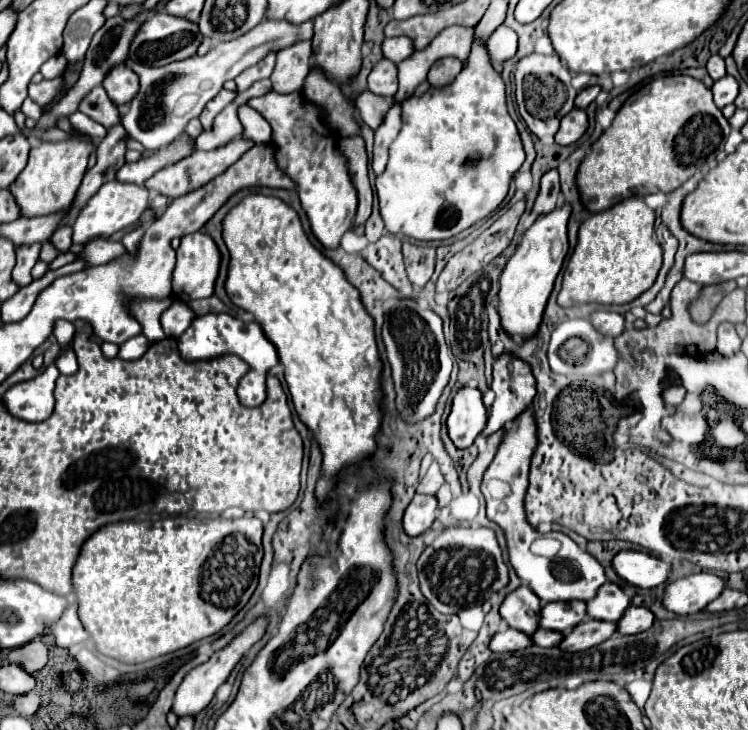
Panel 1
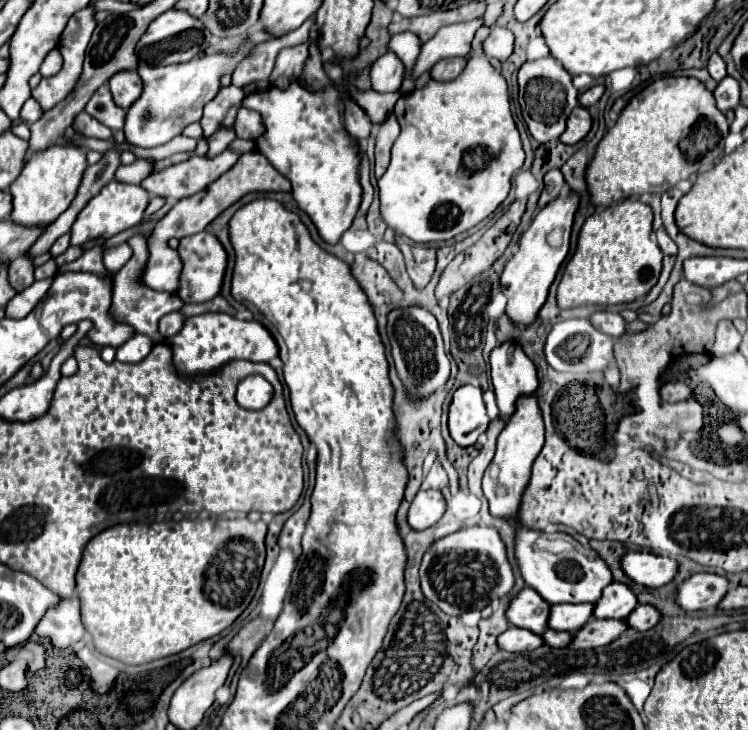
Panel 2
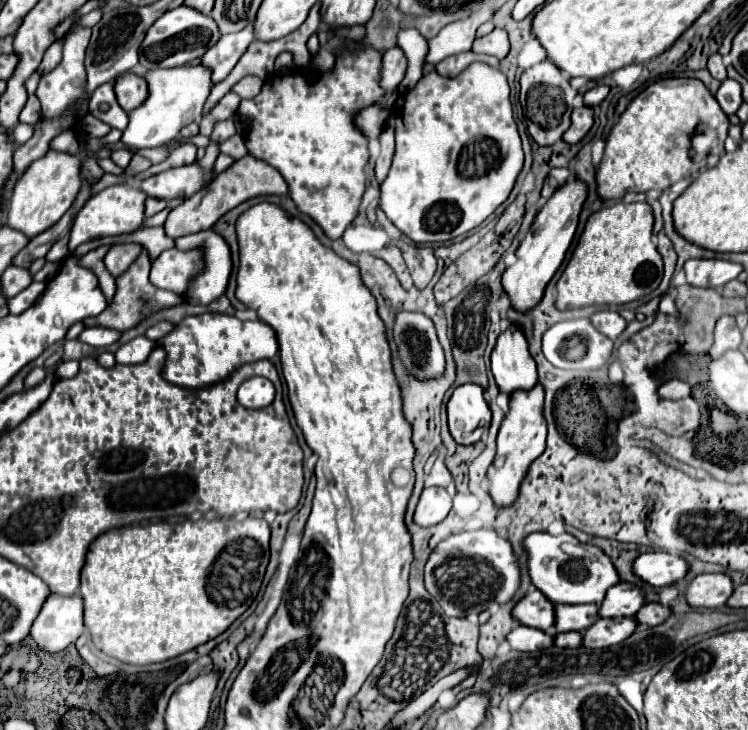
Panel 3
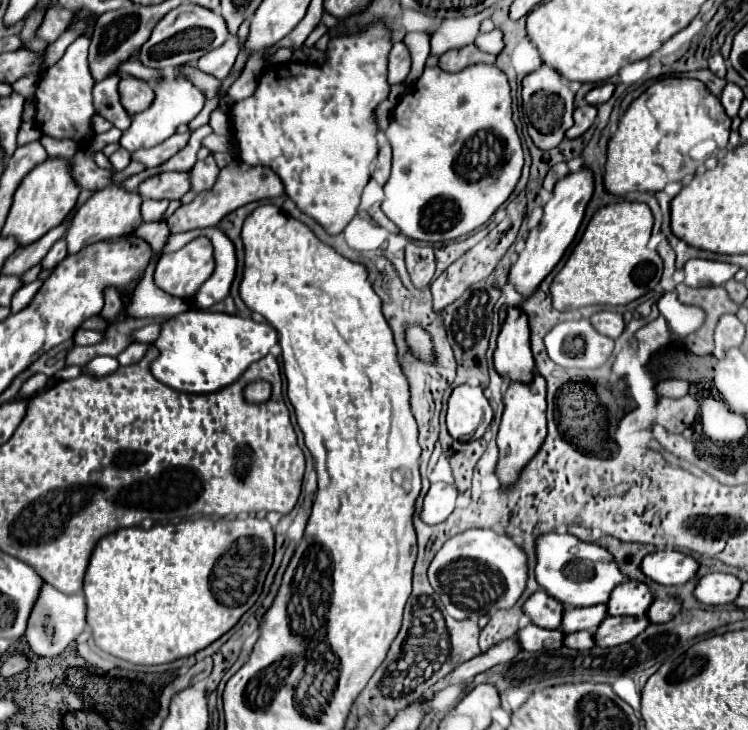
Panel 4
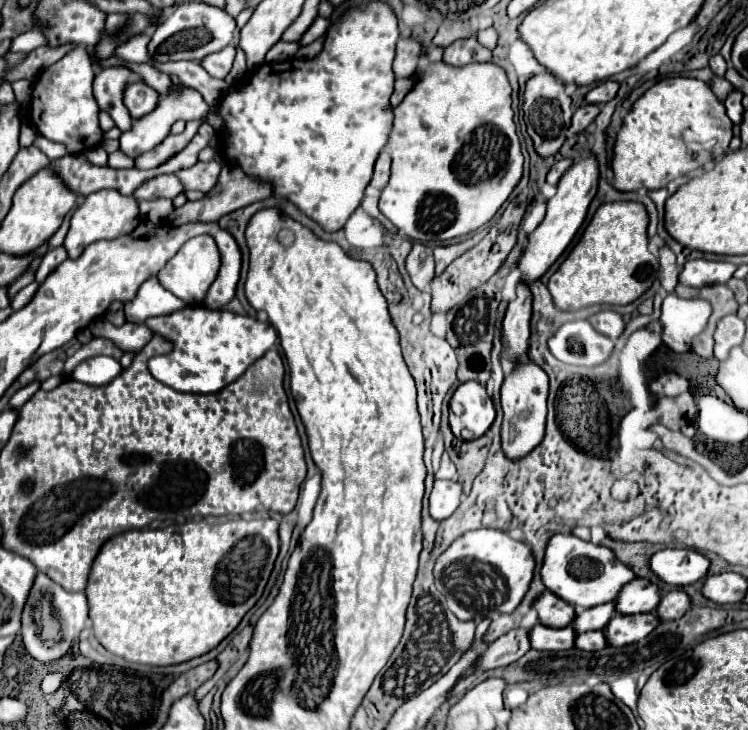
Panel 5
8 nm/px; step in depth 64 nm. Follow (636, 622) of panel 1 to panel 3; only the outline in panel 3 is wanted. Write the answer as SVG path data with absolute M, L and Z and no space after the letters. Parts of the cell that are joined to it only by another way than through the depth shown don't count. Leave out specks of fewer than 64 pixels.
M648 602L640 608L640 614L636 614L636 620L646 626L656 626L656 624L662 624L670 614L672 612L668 606L660 604L660 602Z

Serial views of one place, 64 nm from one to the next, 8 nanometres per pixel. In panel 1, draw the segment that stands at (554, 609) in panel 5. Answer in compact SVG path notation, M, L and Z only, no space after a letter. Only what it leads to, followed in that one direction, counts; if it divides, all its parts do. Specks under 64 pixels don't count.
M520 586L512 594L508 594L500 606L500 614L506 620L506 624L526 634L534 634L538 630L540 610L540 598L536 598L536 594L532 594L528 586Z

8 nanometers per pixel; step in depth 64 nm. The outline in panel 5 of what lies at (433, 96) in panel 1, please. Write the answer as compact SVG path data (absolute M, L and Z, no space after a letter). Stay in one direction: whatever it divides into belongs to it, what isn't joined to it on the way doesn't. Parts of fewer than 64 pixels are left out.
M434 62L418 78L406 98L394 108L394 130L386 144L392 156L392 176L380 196L380 212L398 228L398 234L420 242L438 242L466 236L488 224L506 202L522 176L524 156L514 126L510 82L494 62L450 66Z

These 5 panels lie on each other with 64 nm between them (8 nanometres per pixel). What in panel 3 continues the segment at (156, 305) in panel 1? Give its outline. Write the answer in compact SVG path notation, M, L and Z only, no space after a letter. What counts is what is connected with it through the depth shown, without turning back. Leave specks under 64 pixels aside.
M144 250L144 254L136 260L136 264L132 264L130 270L126 270L124 276L120 276L116 280L116 286L118 286L118 292L116 294L126 294L126 298L124 296L118 296L114 300L114 304L108 310L104 310L100 316L85 319L83 321L85 326L93 327L100 325L106 328L114 328L114 330L126 330L126 328L136 326L142 318L146 318L152 312L158 312L162 308L172 308L172 306L184 302L182 296L176 296L176 294L170 294L170 292L164 292L164 290L154 288L150 284L150 280L148 280L148 272L150 272L150 260L148 260L148 252Z

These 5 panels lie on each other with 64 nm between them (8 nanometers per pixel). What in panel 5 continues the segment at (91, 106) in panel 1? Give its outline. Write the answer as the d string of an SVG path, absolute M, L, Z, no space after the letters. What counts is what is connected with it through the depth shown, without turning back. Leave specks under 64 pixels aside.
M126 66L100 68L94 78L94 98L100 106L100 110L106 110L122 132L130 130L133 125L133 119L122 102L124 90L128 88L126 84L132 78L136 78L136 82L140 82L136 72L132 72Z

